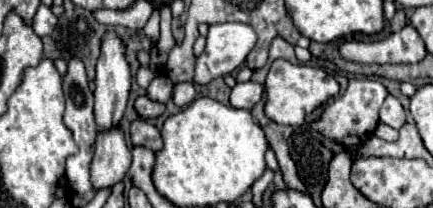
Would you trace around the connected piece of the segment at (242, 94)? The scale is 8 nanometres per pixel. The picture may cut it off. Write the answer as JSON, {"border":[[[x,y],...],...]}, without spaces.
{"border":[[[247,81],[247,83],[237,83],[233,89],[231,89],[231,107],[237,107],[237,109],[251,109],[263,95],[263,87],[259,83],[253,83],[253,81]]]}

